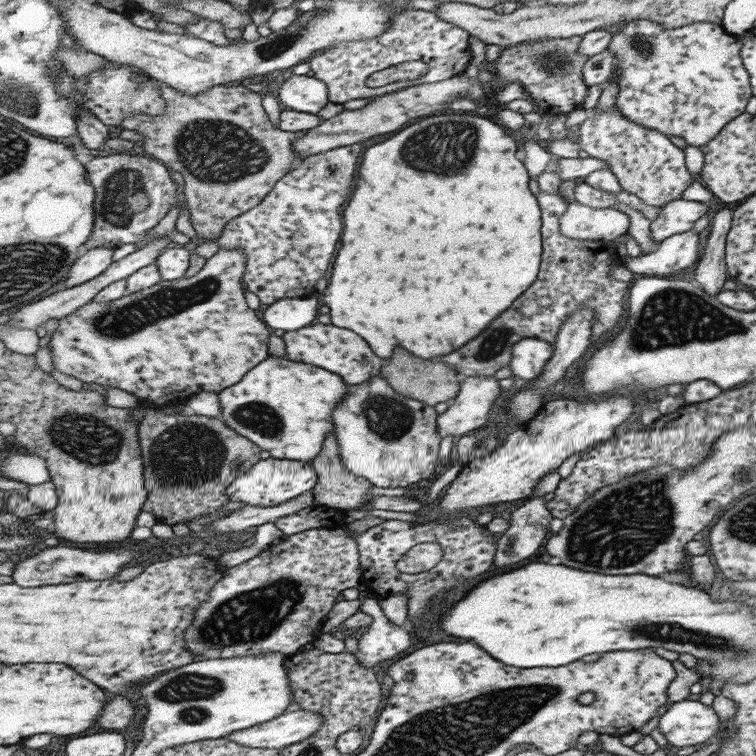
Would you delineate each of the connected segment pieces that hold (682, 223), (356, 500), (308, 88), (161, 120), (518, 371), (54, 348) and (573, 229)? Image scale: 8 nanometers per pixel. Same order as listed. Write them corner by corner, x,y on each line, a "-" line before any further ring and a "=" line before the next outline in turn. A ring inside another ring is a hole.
672,200
661,207
655,217
655,222
649,225
649,236
655,243
661,243
665,238
691,230
693,222
703,214
710,214
706,204
692,200
=
329,433
326,436
326,441
323,443
323,450
315,457
311,464
317,469
319,484
312,490
314,497
316,498
316,505
329,506
335,509
350,510
353,508
361,508
362,506
368,506
370,498
370,490
374,487
374,484
363,478
349,472
349,469
344,465
342,461
342,455
340,454
340,448
338,439
335,433
=
293,75
281,85
278,99
282,108
317,115
329,104
330,90
314,76
=
153,79
161,97
167,103
163,116
135,114
125,117
123,128
141,133
145,139
142,148
147,155
165,164
171,172
178,172
184,177
184,194
190,212
190,220
197,238
217,241
222,237
226,224
248,213
275,188
299,162
295,142
307,135
307,131
287,132
275,127
269,120
269,114
261,106
263,92
252,92
241,84
236,86
212,86
201,91
197,96
185,96
180,90
166,82
=
524,338
514,346
513,358
510,362
512,373
525,382
537,380
543,374
543,370
547,370
546,366
554,352
555,347
552,342
540,338
=
223,248
217,251
215,256
212,256
207,264
193,278
181,278
170,281
161,281
147,290
136,292
135,294
127,294
119,300
113,302
95,302
94,300
73,314
59,319
59,325
52,333
49,345
51,346
53,366
60,372
71,375
82,380
85,386
91,383
104,386
114,386
125,390
139,398
139,400
149,400
157,407
169,406
170,404
181,402
199,392
211,391
220,393
222,390
237,384
251,370
260,363
266,360
270,354
269,341
272,335
270,326
259,316
257,312
247,306
245,299
246,287
243,282
243,275
246,269
247,257
240,248
=
574,201
562,216
561,231
581,241
613,243
627,234
628,224
627,215
616,208
593,208

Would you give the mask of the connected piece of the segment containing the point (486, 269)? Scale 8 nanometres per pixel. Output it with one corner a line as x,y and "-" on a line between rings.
439,114
419,119
417,124
401,130
393,138
370,146
363,153
359,168
359,186
347,206
347,230
343,234
343,246
339,250
339,258
333,266
331,284
323,291
322,302
331,308
333,324
339,328
355,330
363,336
369,346
381,358
391,358
395,346
403,346
415,356
433,358
449,354
475,336
479,336
487,324
491,324
501,312
505,312
525,290
537,280
540,273
543,254
543,221
542,207
529,188
529,170
521,160
517,160
519,144
515,137
497,122
491,122
488,116
467,116
467,114

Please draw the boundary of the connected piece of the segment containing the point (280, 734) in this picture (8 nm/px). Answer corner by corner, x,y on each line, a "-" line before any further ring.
301,709
262,725
238,730
227,737
233,742
251,748
282,749
309,738
322,724
323,715

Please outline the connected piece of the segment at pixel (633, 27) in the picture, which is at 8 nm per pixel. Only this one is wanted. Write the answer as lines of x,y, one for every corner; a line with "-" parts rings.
652,20
643,21
629,21
620,23
618,26
613,28
614,37
612,38
611,44
608,46
614,52
616,62
614,66
619,66
619,77
618,77
618,92
616,98
617,110
623,117
627,117
629,122
633,124
639,124
647,130
657,130
663,135
667,135
667,138
678,137
681,138
687,145
701,147
705,143
713,140
715,135
719,133
723,126
730,122
732,118
739,116
745,111
745,106
748,104
750,98
750,84
748,72
743,68
740,49
742,46
742,39
740,36
727,34
720,23
711,22
692,22
679,28
663,28
658,22

